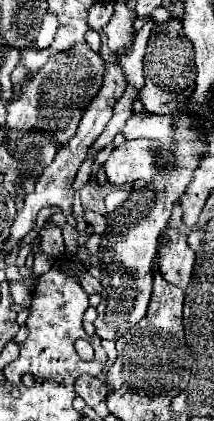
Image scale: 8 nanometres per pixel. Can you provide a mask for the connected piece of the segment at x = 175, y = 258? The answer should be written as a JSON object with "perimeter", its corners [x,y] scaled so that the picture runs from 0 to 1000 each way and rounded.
{"perimeter":[[[818,542],[771,546],[771,584],[743,589],[734,632],[780,670],[874,684],[911,632],[911,599],[874,580],[874,556]]]}

